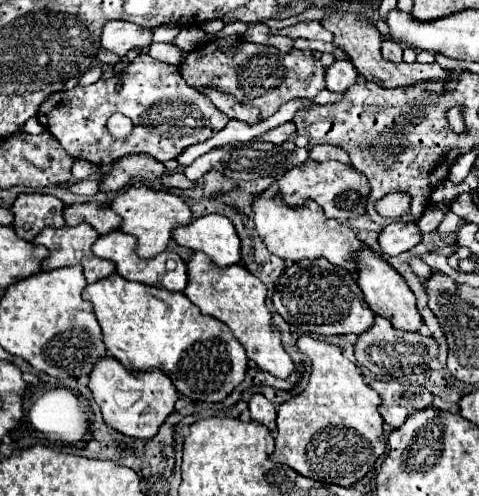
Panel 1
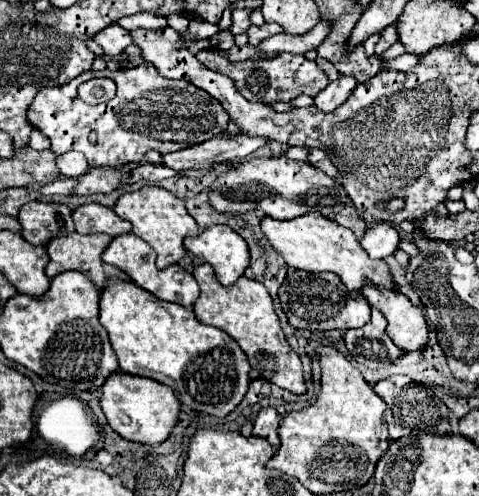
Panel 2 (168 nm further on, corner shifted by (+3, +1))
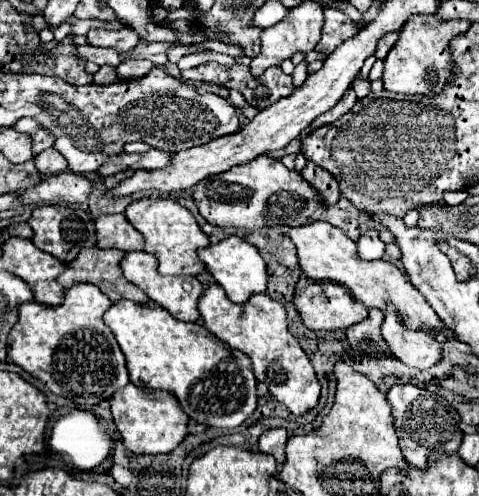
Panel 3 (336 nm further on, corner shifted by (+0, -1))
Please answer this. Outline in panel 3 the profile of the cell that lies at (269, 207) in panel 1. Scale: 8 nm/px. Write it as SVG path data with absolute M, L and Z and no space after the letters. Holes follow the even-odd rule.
M310 222L306 226L296 226L288 230L288 238L294 242L298 250L298 262L304 276L312 280L332 280L342 286L346 286L354 298L368 308L386 310L386 302L392 300L400 316L404 318L404 324L408 328L430 328L434 332L444 332L446 336L452 336L450 330L442 328L442 322L436 318L436 312L430 308L426 298L408 282L408 278L390 262L386 260L362 260L356 248L356 242L346 236L346 232L338 226L332 226L330 222Z

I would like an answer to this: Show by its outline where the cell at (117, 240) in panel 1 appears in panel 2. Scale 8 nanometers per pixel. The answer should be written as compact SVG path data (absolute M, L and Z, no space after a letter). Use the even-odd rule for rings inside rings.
M123 234L123 236L113 238L113 242L107 246L107 250L103 254L103 260L107 264L113 264L113 266L121 268L125 274L131 276L131 280L139 288L151 292L155 298L165 300L165 302L175 302L175 304L181 304L185 308L193 308L193 304L199 296L199 284L193 278L193 274L183 270L179 264L175 264L171 268L165 268L165 270L159 270L155 266L155 258L157 256L155 256L153 248L147 242L143 242L141 238L137 238L135 234Z

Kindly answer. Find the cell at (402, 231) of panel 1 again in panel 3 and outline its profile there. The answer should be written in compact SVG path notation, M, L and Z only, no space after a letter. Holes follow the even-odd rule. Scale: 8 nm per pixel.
M366 230L358 240L358 252L364 260L380 260L384 256L386 244L380 240L378 230Z

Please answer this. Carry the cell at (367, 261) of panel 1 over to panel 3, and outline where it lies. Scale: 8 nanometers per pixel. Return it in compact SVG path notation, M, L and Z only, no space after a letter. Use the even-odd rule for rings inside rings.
M386 308L384 316L386 320L382 326L382 338L388 342L392 354L406 366L426 370L442 358L442 348L432 338L432 332L426 328L406 328L402 316L394 308Z

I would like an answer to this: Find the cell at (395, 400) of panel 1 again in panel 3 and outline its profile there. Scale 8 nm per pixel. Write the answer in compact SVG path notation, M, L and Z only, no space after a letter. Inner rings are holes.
M398 384L388 390L386 400L392 406L400 450L412 468L424 468L432 450L444 450L448 454L458 452L462 442L462 430L458 428L460 416L444 398L412 384Z

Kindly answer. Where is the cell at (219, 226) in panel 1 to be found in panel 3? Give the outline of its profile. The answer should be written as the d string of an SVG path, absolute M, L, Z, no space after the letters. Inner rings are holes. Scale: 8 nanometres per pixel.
M228 236L220 240L218 244L210 244L206 248L198 250L198 258L204 262L208 272L214 276L214 280L226 290L228 298L236 304L242 304L250 298L250 294L264 292L266 290L266 264L258 250L248 244L244 238Z

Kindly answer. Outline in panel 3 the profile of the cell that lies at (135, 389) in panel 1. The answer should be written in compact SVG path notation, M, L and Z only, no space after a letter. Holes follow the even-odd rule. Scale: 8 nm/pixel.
M132 382L110 398L112 420L122 434L124 446L134 454L162 454L172 452L188 434L186 424L188 416L182 412L176 396L166 390L146 390L134 386Z

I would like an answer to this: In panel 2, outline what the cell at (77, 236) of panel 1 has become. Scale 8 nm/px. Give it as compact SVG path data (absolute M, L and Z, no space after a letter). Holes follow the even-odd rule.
M69 234L69 236L61 236L61 238L53 238L47 246L47 252L49 252L49 258L51 262L47 264L47 276L57 276L61 272L67 272L67 270L77 270L77 272L83 272L91 282L95 282L99 288L105 288L107 286L107 280L109 278L119 278L119 280L131 280L123 270L115 268L115 266L109 266L101 260L101 254L105 252L105 248L109 246L113 238L107 236L107 234L93 234L93 236L83 236L83 234Z

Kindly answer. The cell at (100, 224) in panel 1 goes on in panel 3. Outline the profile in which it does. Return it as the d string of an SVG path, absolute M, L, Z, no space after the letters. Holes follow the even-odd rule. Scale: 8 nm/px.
M108 214L94 220L100 248L120 248L132 252L144 248L142 234L124 218L124 214Z

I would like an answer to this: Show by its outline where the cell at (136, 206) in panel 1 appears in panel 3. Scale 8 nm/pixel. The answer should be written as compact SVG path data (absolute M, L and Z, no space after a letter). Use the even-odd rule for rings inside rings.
M146 196L146 198L134 200L126 208L124 216L138 232L142 232L142 236L146 240L144 250L158 258L160 274L178 274L178 276L192 274L192 276L196 276L198 272L204 270L204 264L200 262L196 250L208 246L210 240L202 232L202 228L198 226L196 218L190 214L188 208L178 204L176 200L168 200L168 198L160 198L160 196L158 198Z

